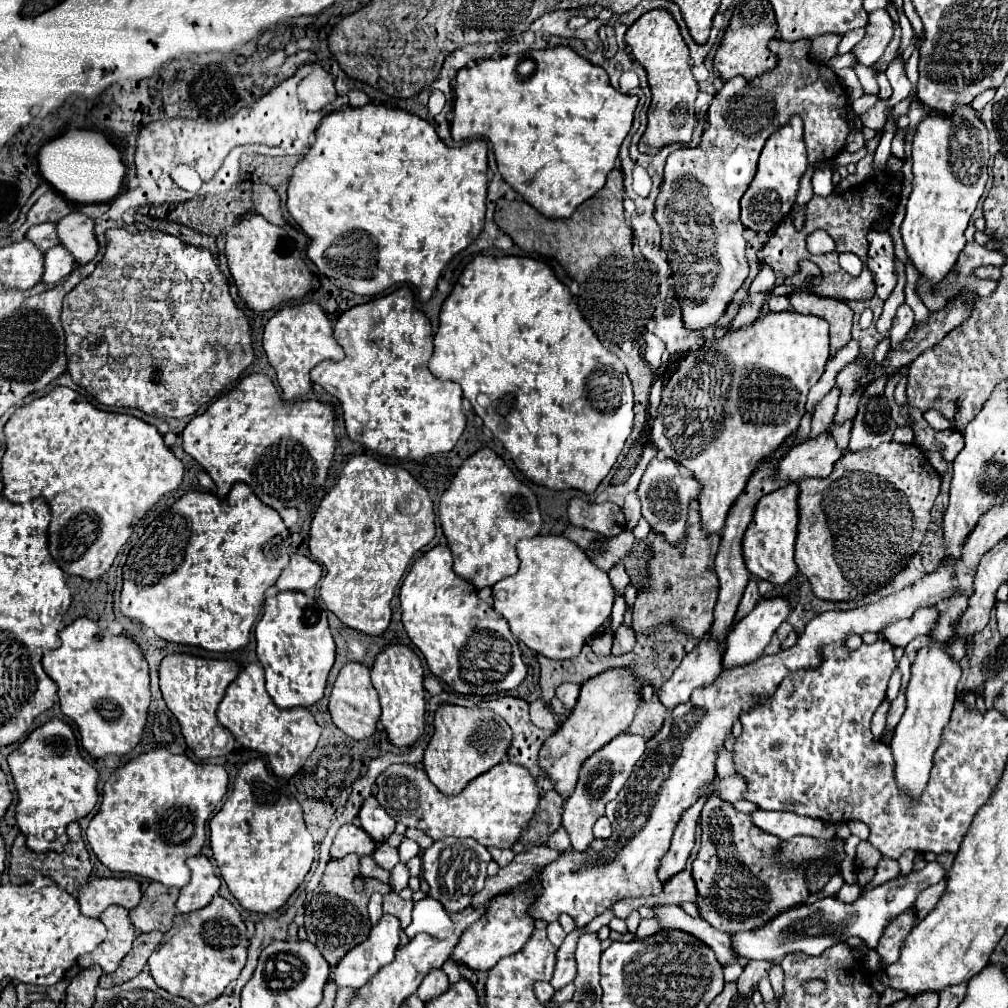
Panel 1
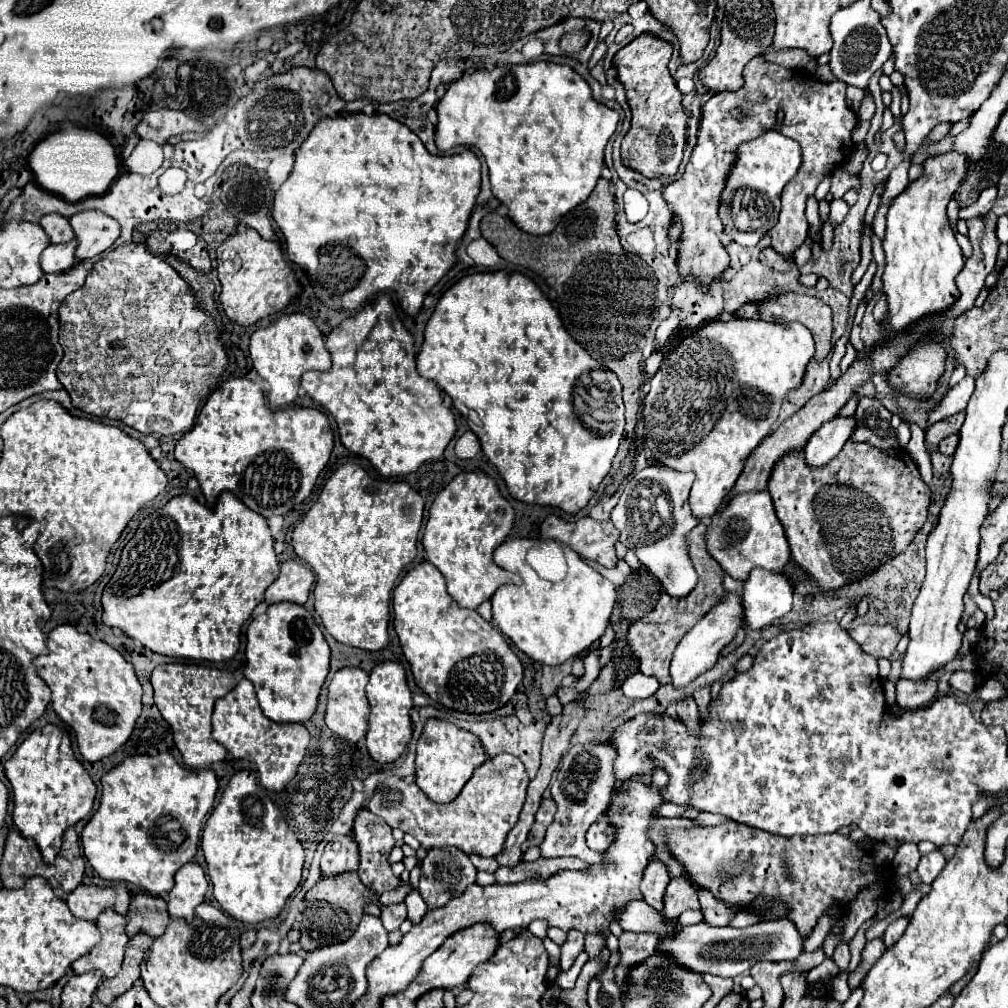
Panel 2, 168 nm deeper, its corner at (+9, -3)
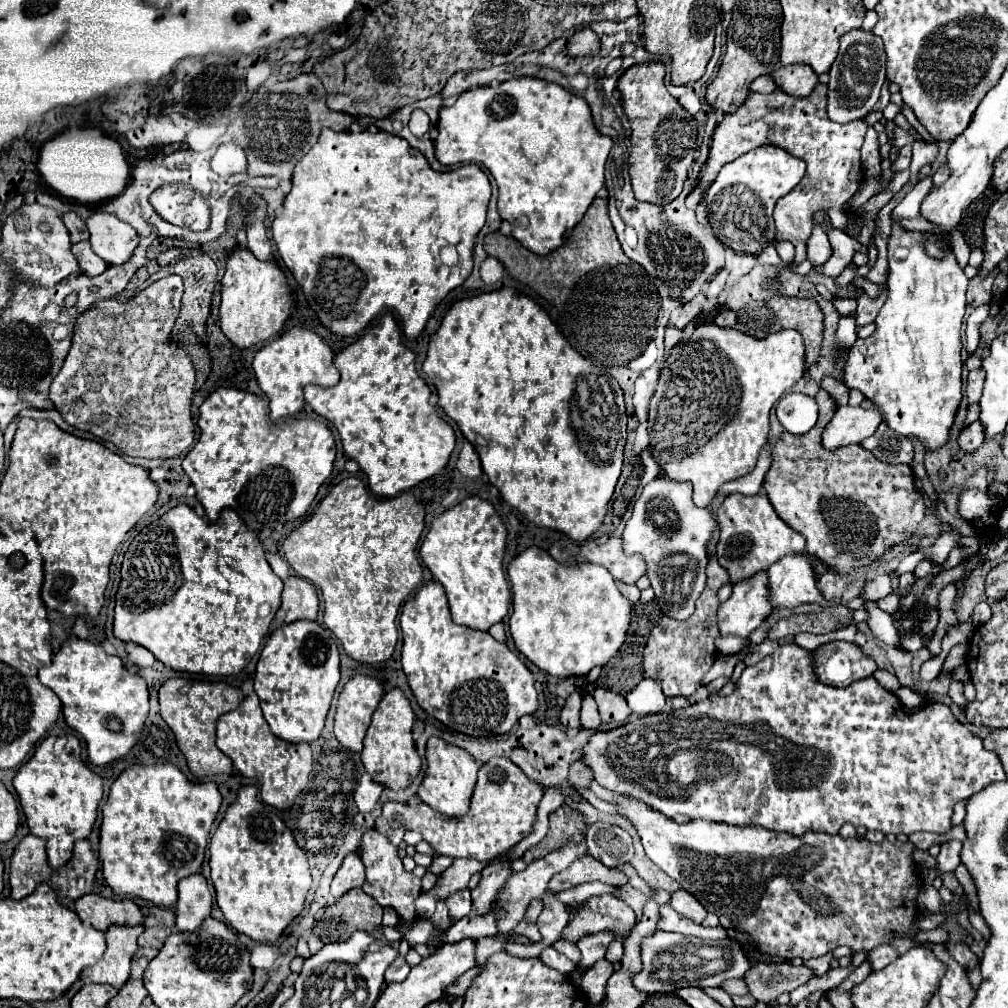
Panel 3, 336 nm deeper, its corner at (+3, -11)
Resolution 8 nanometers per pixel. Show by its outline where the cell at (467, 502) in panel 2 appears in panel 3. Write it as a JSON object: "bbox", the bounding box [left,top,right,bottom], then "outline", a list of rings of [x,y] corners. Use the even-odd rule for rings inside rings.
{"bbox":[420,496,510,632],"outline":[[[478,496],[460,502],[432,522],[432,528],[420,546],[420,556],[434,580],[444,586],[456,624],[488,632],[492,624],[504,620],[510,610],[510,588],[502,564],[504,552],[506,526],[492,504]]]}

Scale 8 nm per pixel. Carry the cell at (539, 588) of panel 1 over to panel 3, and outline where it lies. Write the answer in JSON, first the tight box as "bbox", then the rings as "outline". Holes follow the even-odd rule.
{"bbox":[508,546,632,678],"outline":[[[532,546],[512,560],[508,566],[508,576],[512,582],[514,608],[510,616],[510,634],[518,652],[522,652],[540,670],[556,678],[586,676],[594,666],[606,666],[624,644],[632,618],[632,604],[618,592],[614,578],[608,574],[608,570],[604,570],[604,566],[564,566],[556,562],[546,550]]]}

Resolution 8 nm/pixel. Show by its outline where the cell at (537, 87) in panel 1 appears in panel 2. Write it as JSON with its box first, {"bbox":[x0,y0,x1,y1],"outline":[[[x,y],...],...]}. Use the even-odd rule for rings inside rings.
{"bbox":[436,62,618,234],"outline":[[[530,62],[530,64],[508,64],[508,66],[500,66],[494,70],[470,70],[468,74],[464,74],[462,78],[458,78],[456,82],[450,84],[450,88],[446,90],[446,94],[442,96],[442,100],[436,106],[438,112],[438,126],[436,126],[436,146],[440,152],[446,152],[454,146],[466,144],[466,146],[476,146],[482,156],[486,158],[488,170],[490,170],[490,184],[492,184],[492,192],[494,196],[508,206],[508,216],[512,218],[514,224],[518,224],[518,228],[522,228],[528,234],[550,234],[558,220],[570,212],[574,206],[578,206],[580,202],[584,202],[590,192],[594,190],[600,172],[604,168],[604,148],[610,140],[610,136],[614,134],[616,126],[618,126],[618,112],[596,102],[592,98],[592,90],[588,86],[588,82],[570,66],[566,64],[554,64],[554,62]]]}

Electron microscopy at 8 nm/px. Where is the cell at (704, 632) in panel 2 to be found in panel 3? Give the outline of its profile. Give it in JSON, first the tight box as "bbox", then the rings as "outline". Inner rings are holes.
{"bbox":[718,570,772,638],"outline":[[[762,570],[732,586],[732,596],[718,610],[720,634],[748,638],[772,612],[768,606],[768,574]]]}

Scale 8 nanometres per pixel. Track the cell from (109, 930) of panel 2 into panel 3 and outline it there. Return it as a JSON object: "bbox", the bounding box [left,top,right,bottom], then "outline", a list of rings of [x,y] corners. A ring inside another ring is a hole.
{"bbox":[86,924,142,988],"outline":[[[142,924],[110,926],[106,932],[108,950],[86,973],[93,983],[122,988],[130,976],[130,960],[136,954],[136,938],[142,934]]]}

